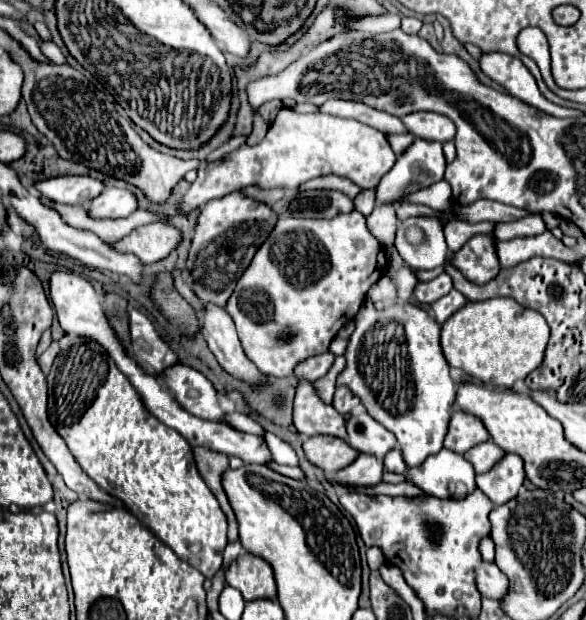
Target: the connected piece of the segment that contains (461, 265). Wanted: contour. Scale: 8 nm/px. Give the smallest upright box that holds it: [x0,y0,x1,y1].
[453,234,501,284]

